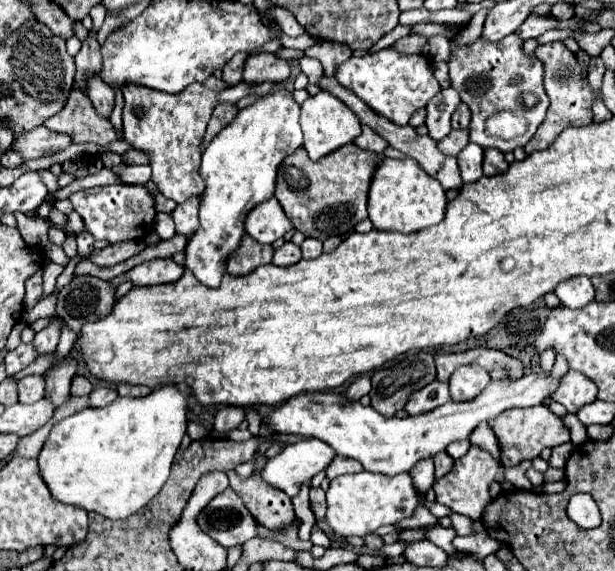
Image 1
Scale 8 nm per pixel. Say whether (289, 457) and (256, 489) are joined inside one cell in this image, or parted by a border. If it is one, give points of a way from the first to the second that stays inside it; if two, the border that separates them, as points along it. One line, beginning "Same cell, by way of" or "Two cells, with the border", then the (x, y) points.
Two cells, with the border (259, 473), (263, 481), (266, 481), (272, 488), (280, 489), (280, 492), (285, 492), (291, 498)

